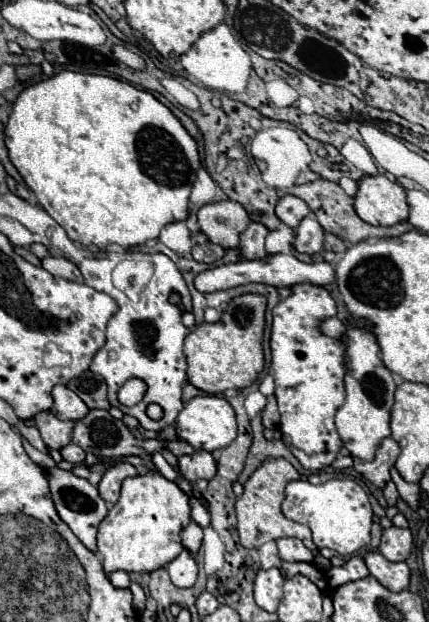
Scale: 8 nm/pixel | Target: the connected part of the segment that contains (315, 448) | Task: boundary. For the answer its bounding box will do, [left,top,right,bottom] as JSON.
[271,283,345,469]

